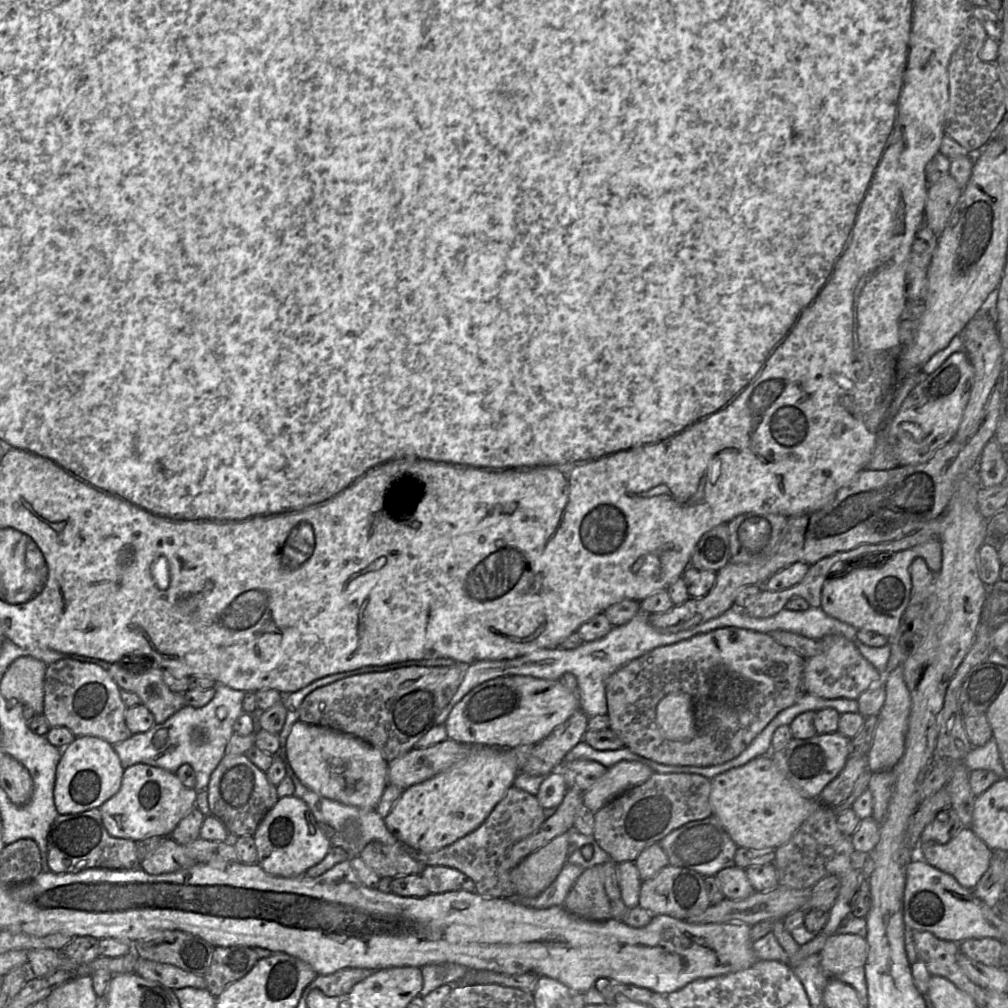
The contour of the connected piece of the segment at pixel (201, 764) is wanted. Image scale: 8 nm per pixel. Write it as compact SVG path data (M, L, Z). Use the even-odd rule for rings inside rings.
M216 684L214 689L214 697L205 706L185 706L165 722L113 744L122 767L126 769L134 764L148 764L175 773L181 765L188 764L196 775L194 789L197 792L206 789L212 772L225 755L228 741L234 734L234 723L243 713L242 703L246 693L222 684ZM221 706L227 709L227 716L223 720L216 716L216 710Z

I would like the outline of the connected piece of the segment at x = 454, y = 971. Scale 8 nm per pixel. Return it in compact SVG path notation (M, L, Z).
M450 962L429 964L420 969L423 984L419 996L422 998L444 984L458 982L469 970L466 966Z

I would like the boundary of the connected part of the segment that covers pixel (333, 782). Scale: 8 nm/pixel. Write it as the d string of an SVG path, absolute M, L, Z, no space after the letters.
M297 721L286 740L288 761L301 783L322 797L375 810L388 785L388 762L371 744L328 727Z

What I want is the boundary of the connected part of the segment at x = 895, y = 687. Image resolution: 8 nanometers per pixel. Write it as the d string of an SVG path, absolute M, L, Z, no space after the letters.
M898 665L894 670L885 674L885 702L878 714L878 722L870 750L868 752L868 770L871 773L881 773L892 770L905 751L905 741L908 731L908 720L911 710L911 696L904 681L903 666Z

